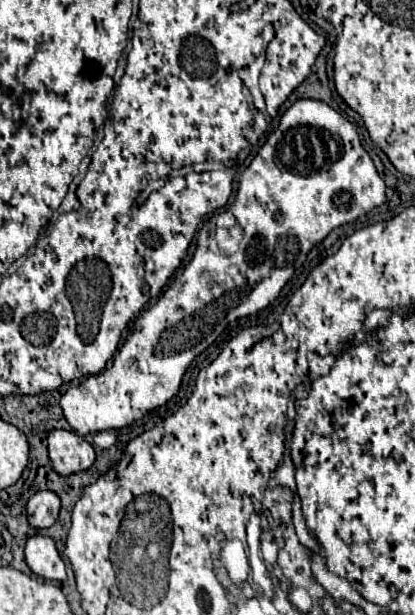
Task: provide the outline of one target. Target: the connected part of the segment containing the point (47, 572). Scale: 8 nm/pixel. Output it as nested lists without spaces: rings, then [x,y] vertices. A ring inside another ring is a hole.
[[[33,535],[25,545],[25,561],[33,573],[49,581],[65,581],[65,563],[55,549],[55,541],[45,535]]]

